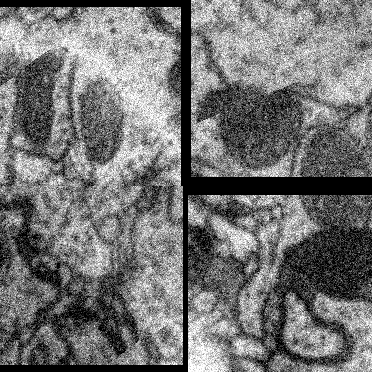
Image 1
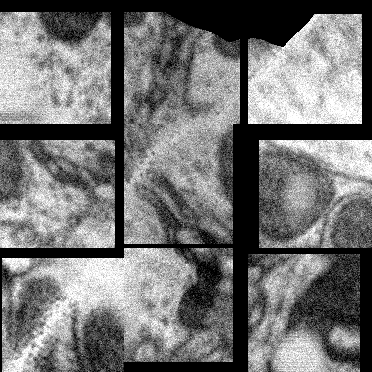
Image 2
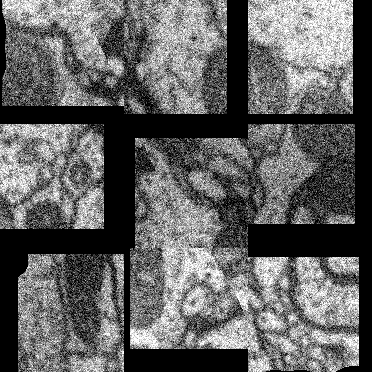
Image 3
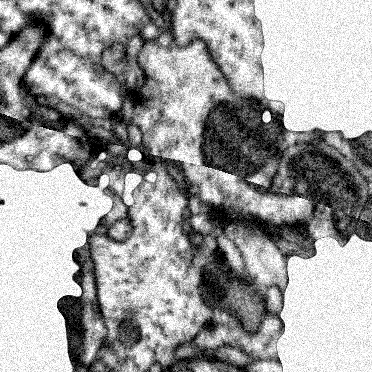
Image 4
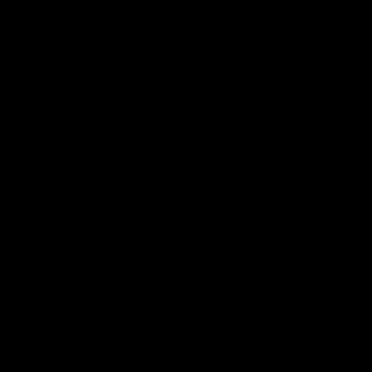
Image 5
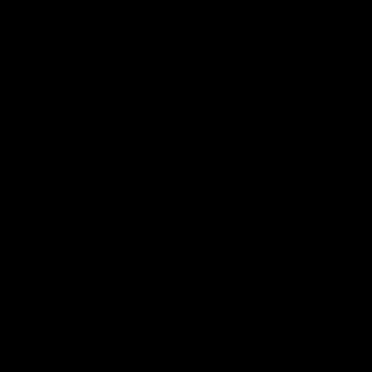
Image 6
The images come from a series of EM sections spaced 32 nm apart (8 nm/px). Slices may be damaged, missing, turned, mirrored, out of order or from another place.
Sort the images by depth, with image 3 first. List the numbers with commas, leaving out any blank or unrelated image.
3, 2, 1, 4

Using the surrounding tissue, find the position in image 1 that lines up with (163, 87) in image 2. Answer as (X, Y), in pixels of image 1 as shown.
(149, 197)

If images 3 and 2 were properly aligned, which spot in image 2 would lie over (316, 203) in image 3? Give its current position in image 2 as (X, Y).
(322, 310)

